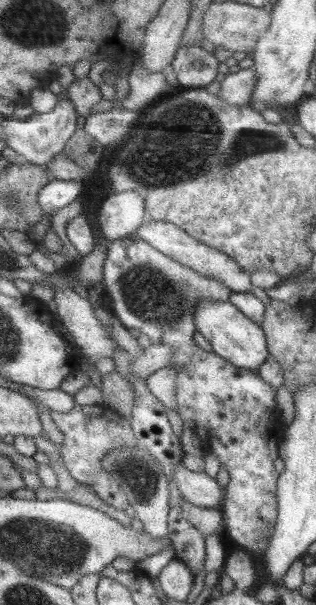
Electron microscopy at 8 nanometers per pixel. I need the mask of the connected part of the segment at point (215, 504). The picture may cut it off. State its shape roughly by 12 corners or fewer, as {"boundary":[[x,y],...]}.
{"boundary":[[180,462],[171,479],[185,502],[221,508],[223,490]]}

